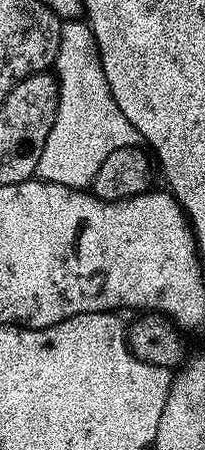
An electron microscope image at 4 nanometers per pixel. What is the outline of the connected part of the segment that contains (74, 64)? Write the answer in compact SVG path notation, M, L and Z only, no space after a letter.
M74 17L62 22L59 37L59 53L55 64L55 82L57 85L57 116L51 125L51 133L43 145L43 153L39 153L39 165L36 178L44 183L54 183L74 189L82 185L92 184L95 173L99 173L99 165L115 149L131 147L142 142L141 134L123 117L119 105L115 105L115 97L111 97L111 89L107 85L107 77L103 73L101 55L97 51L97 42L88 22Z

